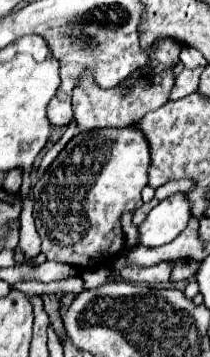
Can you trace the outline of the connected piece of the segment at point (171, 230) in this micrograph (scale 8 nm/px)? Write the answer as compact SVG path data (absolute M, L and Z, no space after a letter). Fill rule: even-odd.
M174 193L162 203L158 203L152 213L138 225L138 245L142 247L160 247L176 239L182 229L186 229L186 221L192 217L190 205L184 193Z

